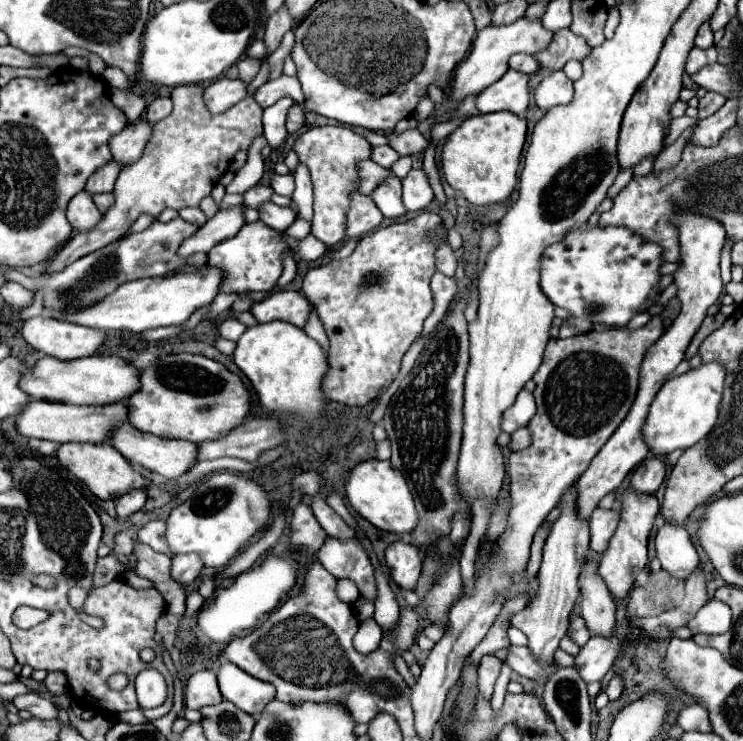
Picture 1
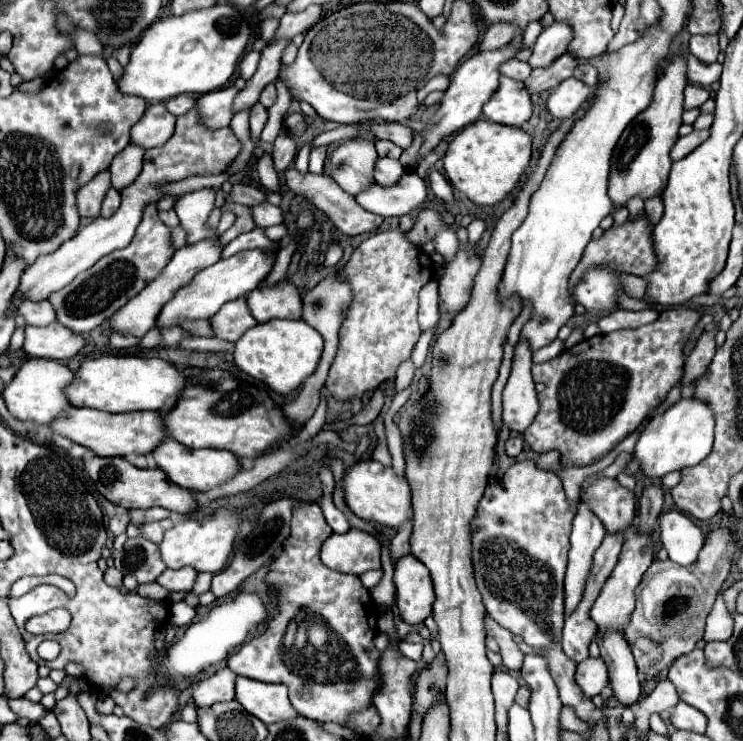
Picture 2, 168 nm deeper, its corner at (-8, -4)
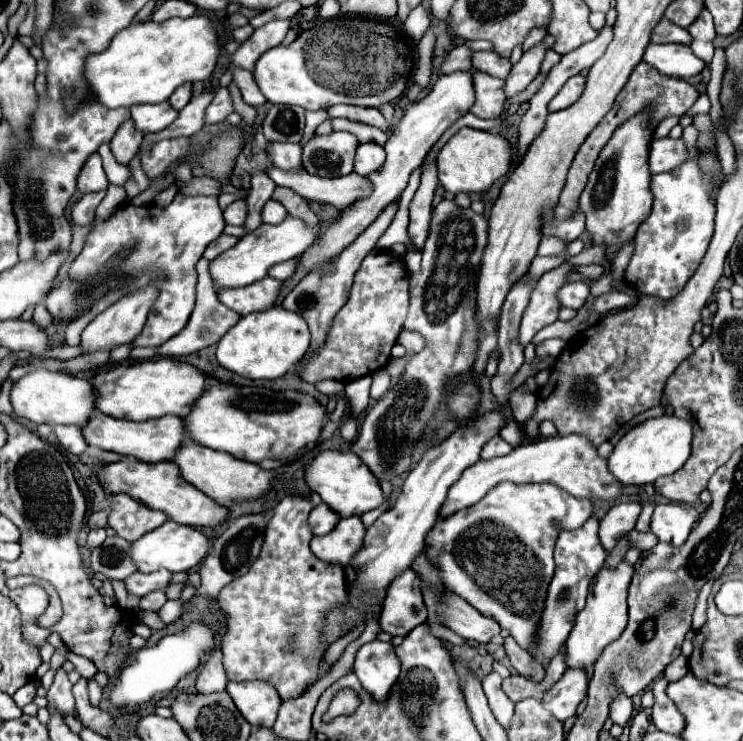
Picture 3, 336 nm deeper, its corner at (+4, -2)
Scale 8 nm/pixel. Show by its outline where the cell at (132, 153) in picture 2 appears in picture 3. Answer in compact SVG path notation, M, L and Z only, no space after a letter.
M132 119L126 121L126 123L116 131L114 139L110 141L110 149L112 149L114 159L116 159L118 163L122 163L122 165L128 165L128 163L134 159L134 155L138 153L140 145L142 145L142 137L144 137L144 135L140 135L140 131L134 129Z

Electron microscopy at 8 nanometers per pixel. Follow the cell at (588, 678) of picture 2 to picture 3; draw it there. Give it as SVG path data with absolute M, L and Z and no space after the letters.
M566 669L564 675L552 685L552 689L544 695L544 707L560 721L576 715L576 707L582 699L586 699L588 691L588 675L584 669Z

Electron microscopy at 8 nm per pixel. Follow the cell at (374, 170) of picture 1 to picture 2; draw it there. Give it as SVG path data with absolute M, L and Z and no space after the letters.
M352 139L338 145L330 159L330 177L350 195L368 189L374 183L374 163L378 153L372 141Z

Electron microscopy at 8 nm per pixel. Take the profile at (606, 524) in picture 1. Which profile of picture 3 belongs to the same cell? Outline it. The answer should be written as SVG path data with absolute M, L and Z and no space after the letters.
M556 435L550 439L540 439L534 443L520 445L504 457L494 457L490 461L480 459L478 463L464 469L460 479L448 489L448 497L440 509L440 515L448 517L464 507L474 505L476 501L482 499L482 495L488 489L492 489L500 481L512 481L512 483L548 481L578 499L590 501L592 505L612 503L612 501L620 499L620 495L622 495L622 485L616 481L616 477L610 475L606 461L598 457L596 447L592 447L588 441L584 441L582 435L568 435L568 437Z

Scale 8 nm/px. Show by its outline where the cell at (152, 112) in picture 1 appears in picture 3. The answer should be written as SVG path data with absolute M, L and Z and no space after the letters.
M182 85L182 87L178 87L178 89L170 95L170 99L168 99L170 107L174 107L176 111L180 111L180 109L190 101L190 91L192 91L192 85Z

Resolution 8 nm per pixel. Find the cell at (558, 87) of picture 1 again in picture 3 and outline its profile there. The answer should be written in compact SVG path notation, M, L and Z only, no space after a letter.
M582 75L570 77L564 83L564 87L558 91L558 95L548 103L548 111L560 111L560 109L570 107L578 99L578 95L584 91L584 81L586 79Z

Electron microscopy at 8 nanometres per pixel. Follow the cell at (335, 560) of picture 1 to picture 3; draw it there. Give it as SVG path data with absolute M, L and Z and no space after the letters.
M360 517L340 519L340 523L328 535L314 537L310 543L310 549L320 561L338 563L342 567L348 567L354 555L364 545L364 533L366 529Z

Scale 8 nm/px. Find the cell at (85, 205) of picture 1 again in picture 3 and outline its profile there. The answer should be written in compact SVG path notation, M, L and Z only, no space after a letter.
M94 153L86 165L82 167L80 175L78 175L78 191L82 195L86 193L94 193L94 191L102 191L108 187L108 179L104 175L104 169L102 169L102 159L98 153Z

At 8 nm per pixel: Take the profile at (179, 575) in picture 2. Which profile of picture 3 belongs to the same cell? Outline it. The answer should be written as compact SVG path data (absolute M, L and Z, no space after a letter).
M154 571L154 573L132 573L124 583L128 587L130 593L142 597L148 595L152 591L164 589L168 583L172 581L172 573L170 571Z

